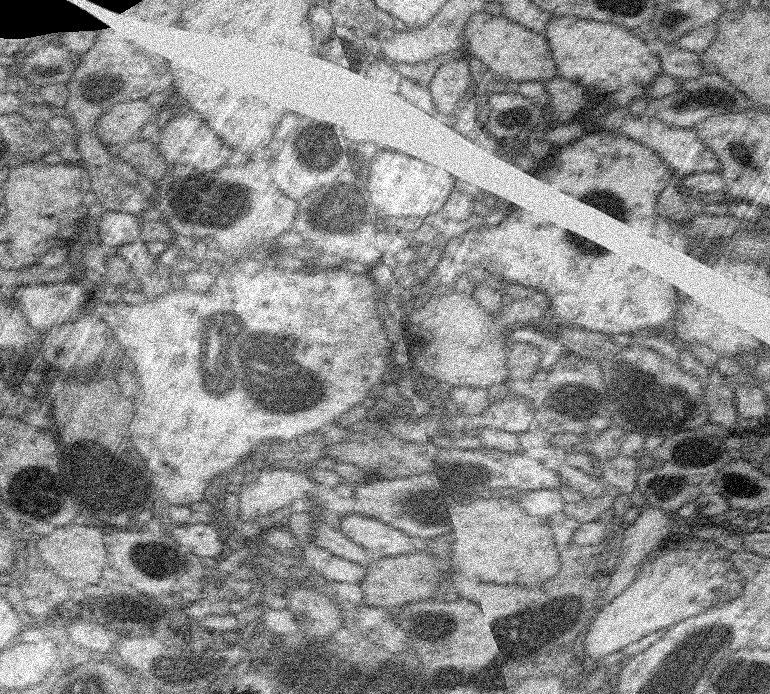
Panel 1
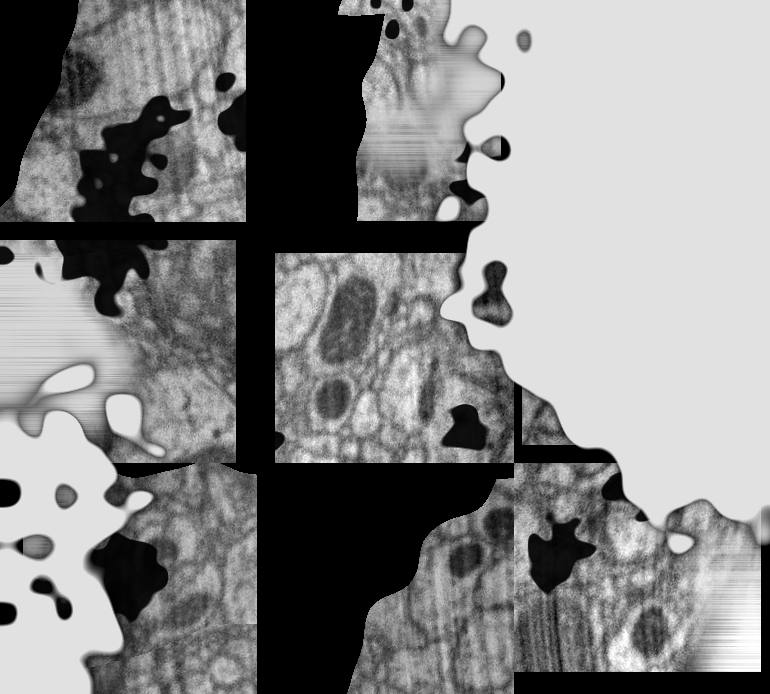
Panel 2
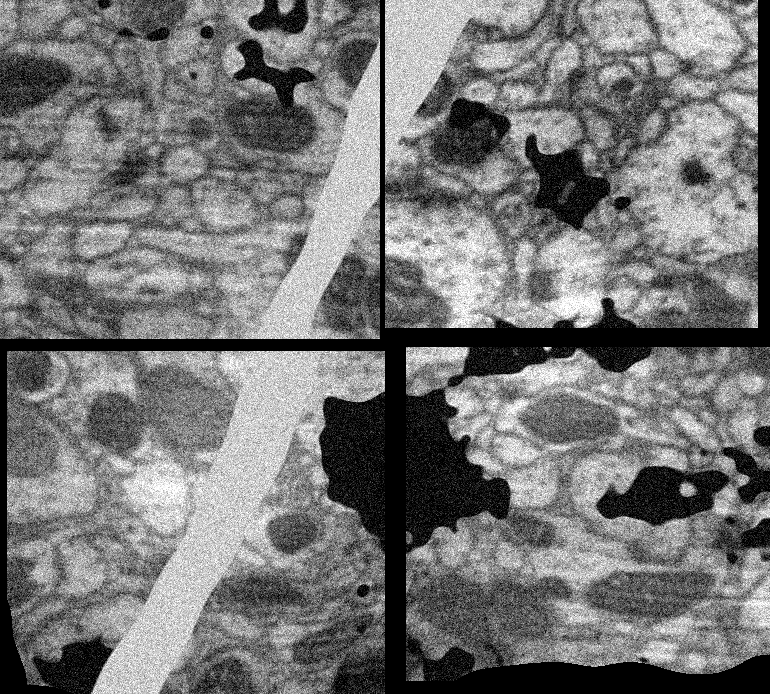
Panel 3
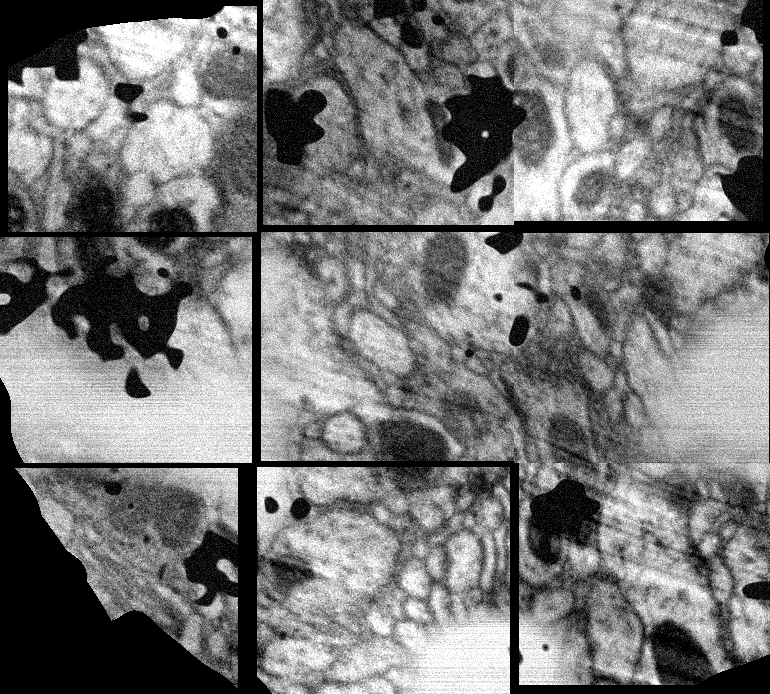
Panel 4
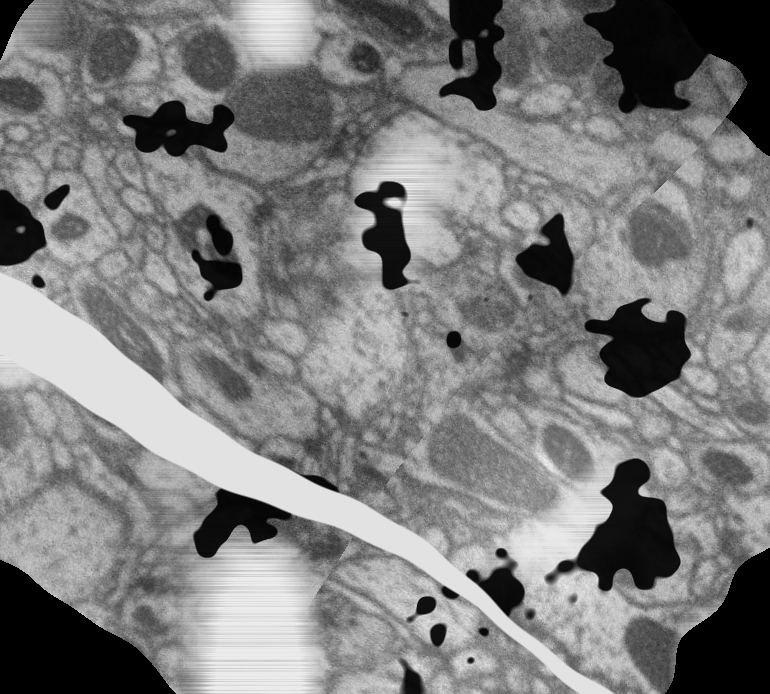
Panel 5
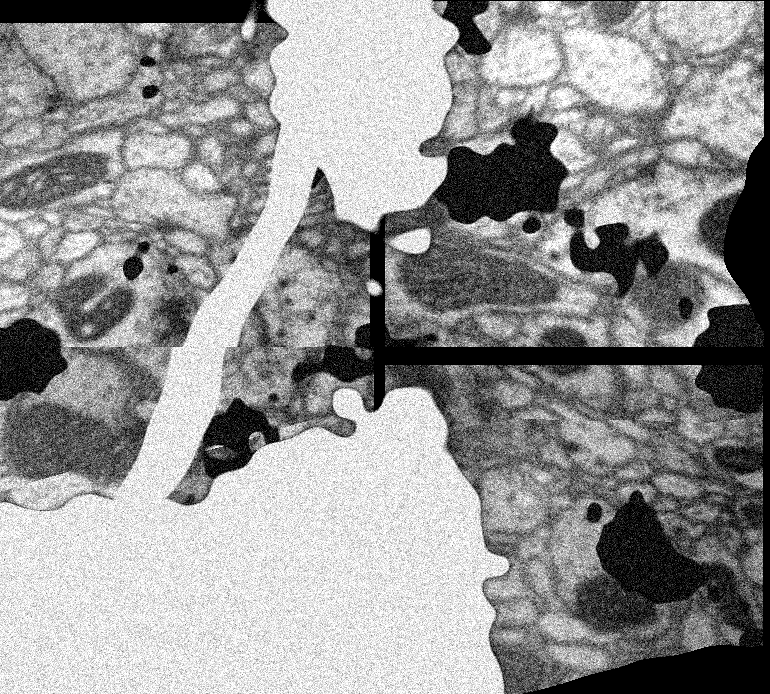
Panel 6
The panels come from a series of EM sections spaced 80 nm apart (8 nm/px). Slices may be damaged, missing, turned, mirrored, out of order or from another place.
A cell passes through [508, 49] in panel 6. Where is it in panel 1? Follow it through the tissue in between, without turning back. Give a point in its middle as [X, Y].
[512, 52]

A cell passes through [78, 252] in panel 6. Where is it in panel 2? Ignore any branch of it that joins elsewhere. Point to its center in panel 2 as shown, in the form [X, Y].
[365, 421]

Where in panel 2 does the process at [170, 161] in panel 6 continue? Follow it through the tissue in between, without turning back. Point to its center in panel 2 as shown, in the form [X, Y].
[293, 308]

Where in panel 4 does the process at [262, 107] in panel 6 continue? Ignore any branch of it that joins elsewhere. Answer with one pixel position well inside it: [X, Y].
[652, 251]

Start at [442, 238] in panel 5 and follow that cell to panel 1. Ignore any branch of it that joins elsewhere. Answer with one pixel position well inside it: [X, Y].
[274, 489]

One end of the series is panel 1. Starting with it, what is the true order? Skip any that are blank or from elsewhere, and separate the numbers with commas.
1, 3, 2, 4, 5, 6

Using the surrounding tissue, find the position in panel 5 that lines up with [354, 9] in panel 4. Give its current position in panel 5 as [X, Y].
[122, 143]

